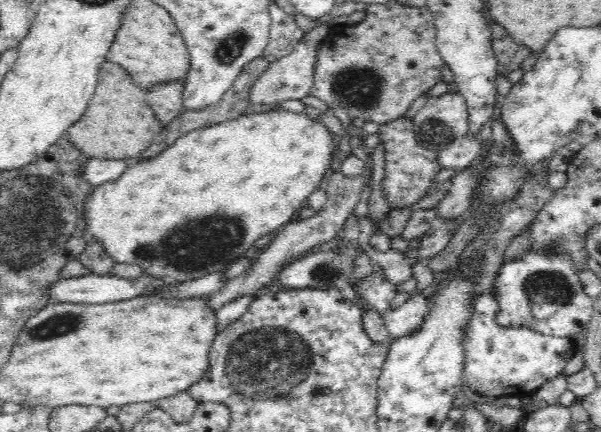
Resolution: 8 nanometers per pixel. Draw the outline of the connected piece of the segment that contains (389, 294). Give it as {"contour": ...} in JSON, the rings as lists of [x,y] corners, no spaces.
{"contour":[[[373,273],[362,279],[354,279],[357,283],[355,293],[359,294],[367,306],[384,314],[390,310],[391,301],[398,294],[396,287],[383,275]]]}

